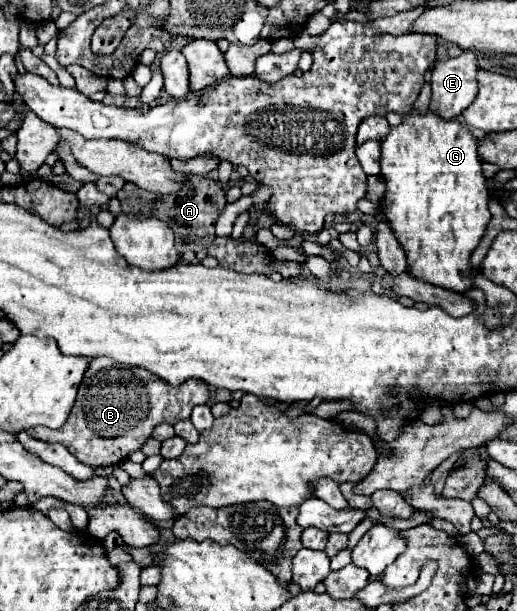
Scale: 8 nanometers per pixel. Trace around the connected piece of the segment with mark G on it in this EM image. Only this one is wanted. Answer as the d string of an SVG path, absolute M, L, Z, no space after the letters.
M410 110L402 116L398 126L390 128L390 134L382 140L382 178L386 182L386 196L382 200L382 212L394 228L394 234L408 258L408 272L434 286L442 286L454 292L464 292L472 286L470 274L478 272L470 266L468 258L478 246L480 236L490 220L488 210L488 186L482 174L482 160L478 156L478 140L458 118L444 120L432 110Z

